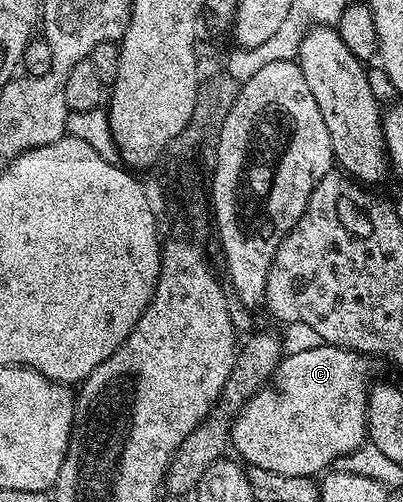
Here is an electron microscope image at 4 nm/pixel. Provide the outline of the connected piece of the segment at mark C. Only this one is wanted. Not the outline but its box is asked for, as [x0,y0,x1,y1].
[230,343,367,478]

